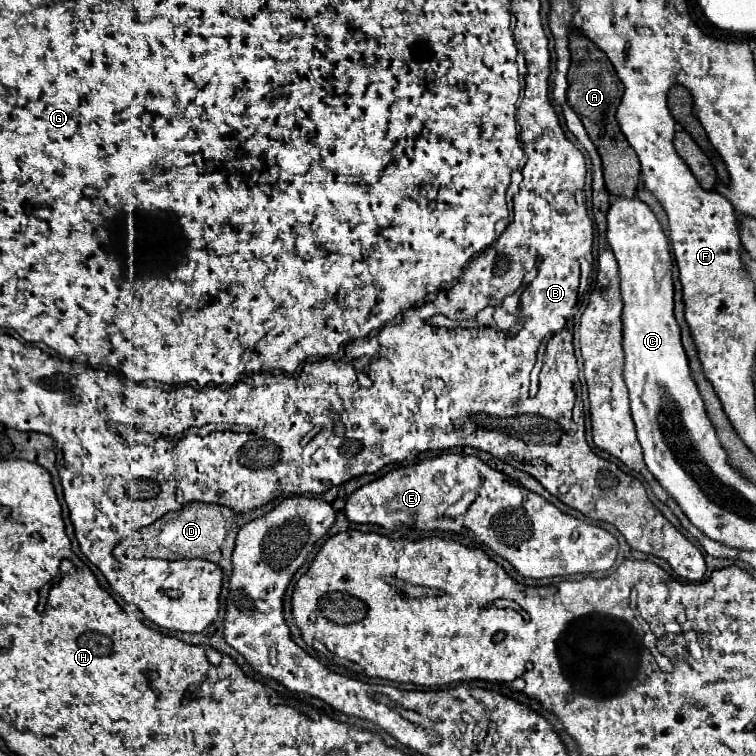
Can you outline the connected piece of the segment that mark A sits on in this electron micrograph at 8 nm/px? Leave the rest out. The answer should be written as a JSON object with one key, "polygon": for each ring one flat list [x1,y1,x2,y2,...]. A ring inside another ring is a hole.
{"polygon":[[572,28,570,30,570,70,568,70,568,104,574,108,574,112,580,116,590,140,594,142,600,158,602,158,602,170,606,188,612,196,624,196,632,198,636,194,638,186,638,174,640,174,640,162,634,152,634,148,628,144,624,134,620,132,620,126,616,122,616,108,622,98,624,86,618,82,618,76,614,68,610,66,610,60,602,54,602,50,590,42,582,30]]}

